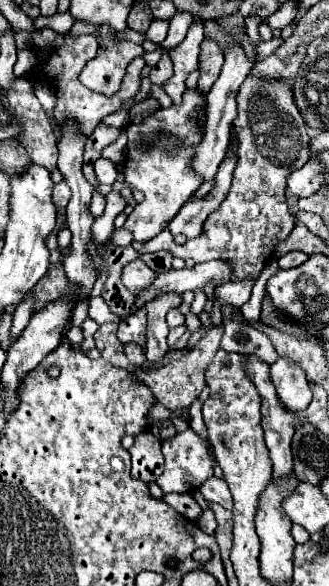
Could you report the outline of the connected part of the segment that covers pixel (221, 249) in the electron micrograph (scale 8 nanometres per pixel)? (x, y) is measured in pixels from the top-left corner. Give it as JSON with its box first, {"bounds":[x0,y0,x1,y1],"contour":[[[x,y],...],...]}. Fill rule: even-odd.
{"bounds":[170,75,310,281],"contour":[[[248,75],[248,79],[240,85],[238,91],[238,115],[234,119],[234,131],[240,139],[240,149],[238,149],[238,165],[234,171],[232,187],[226,199],[222,201],[220,209],[208,215],[204,223],[204,233],[192,241],[186,241],[184,245],[170,245],[170,253],[180,259],[192,259],[194,263],[206,263],[212,259],[226,259],[232,263],[232,279],[230,281],[240,281],[240,279],[258,279],[262,273],[264,265],[270,261],[274,245],[284,241],[290,231],[294,229],[294,215],[290,213],[290,207],[286,203],[286,179],[292,171],[300,169],[308,159],[310,159],[310,137],[308,137],[308,127],[300,115],[300,111],[294,105],[292,89],[288,81],[284,79],[264,79],[262,75]]]}

